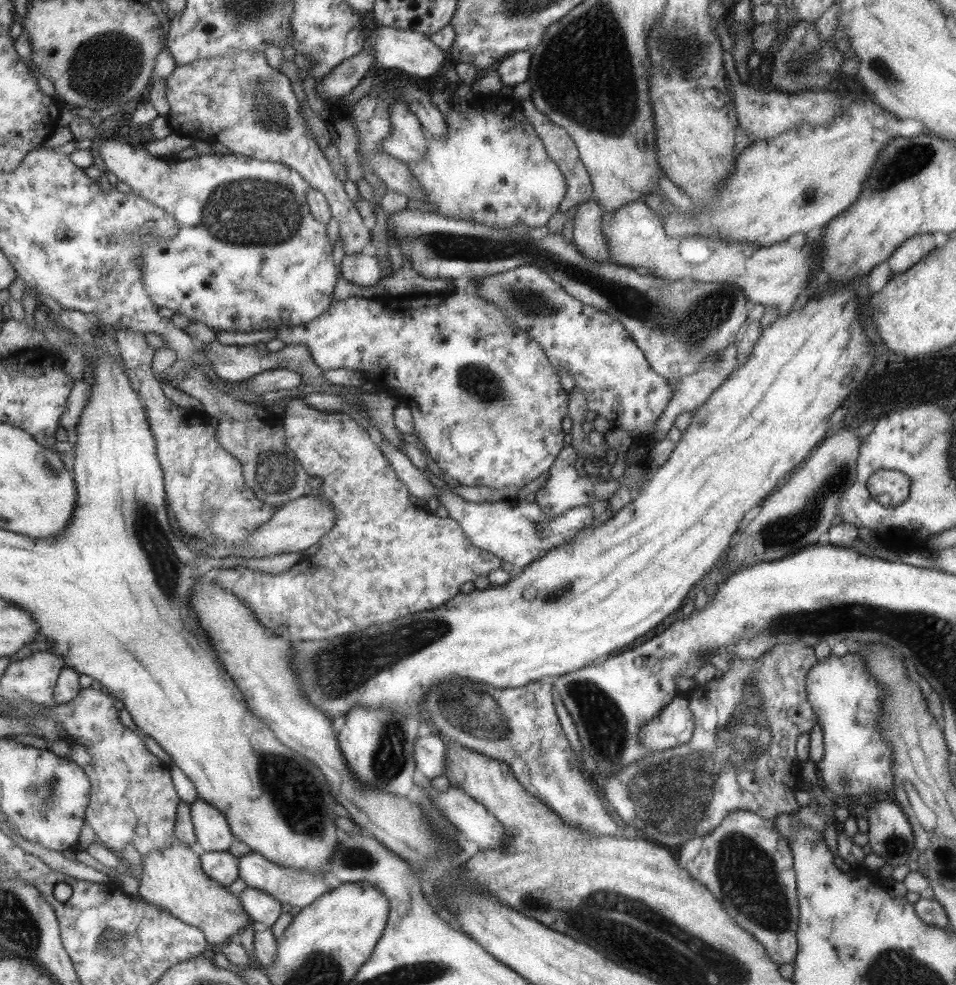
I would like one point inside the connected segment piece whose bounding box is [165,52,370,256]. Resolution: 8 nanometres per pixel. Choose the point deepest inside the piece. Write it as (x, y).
(240, 101)

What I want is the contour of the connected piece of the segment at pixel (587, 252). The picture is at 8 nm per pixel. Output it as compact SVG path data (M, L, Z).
M594 200L583 201L573 217L573 241L576 249L591 263L605 263L608 258L606 239L600 230L602 208Z

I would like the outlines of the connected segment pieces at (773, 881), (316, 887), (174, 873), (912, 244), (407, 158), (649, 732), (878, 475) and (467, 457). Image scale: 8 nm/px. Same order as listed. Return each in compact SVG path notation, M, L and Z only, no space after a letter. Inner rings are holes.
M749 810L730 812L713 830L684 842L680 846L677 862L699 885L713 893L726 913L761 943L769 958L777 966L794 959L798 949L796 877L789 843L772 828L772 819L761 818Z
M251 851L237 857L237 877L241 879L247 887L262 890L270 894L280 903L287 903L290 906L299 908L311 904L316 898L325 894L329 889L324 882L325 871L320 874L311 874L294 868L285 868L278 864L273 864L263 858L260 854Z
M175 842L163 850L154 850L142 857L142 873L137 897L146 903L161 906L181 922L196 926L211 944L227 942L248 924L256 926L227 888L215 883L201 870L198 850Z
M932 233L913 235L904 240L887 259L889 271L892 273L902 273L908 270L913 264L929 255L935 249Z
M397 97L388 110L391 132L381 140L381 153L400 160L404 164L419 162L427 150L427 136L417 117Z
M683 693L676 694L665 708L639 729L639 743L650 753L665 751L689 742L693 736L693 717Z
M876 470L866 480L868 493L883 506L897 506L908 496L910 480L902 472Z
M459 277L454 279L454 288L440 294L408 295L405 302L397 300L397 312L391 308L391 312L376 302L373 298L361 296L348 296L347 298L333 301L328 310L313 318L307 324L300 325L277 325L272 326L275 339L283 344L304 344L312 356L313 362L321 370L345 368L349 370L360 370L366 378L368 388L374 392L391 392L394 390L399 402L409 408L413 419L413 433L416 438L424 444L426 452L436 462L441 472L457 480L463 486L485 486L489 488L503 488L504 486L519 486L533 482L541 474L545 474L553 464L560 448L565 446L564 439L567 438L562 429L562 420L567 415L568 391L559 384L559 377L549 359L545 356L541 345L537 341L530 340L523 329L505 316L492 302L486 301L476 293L472 279Z

